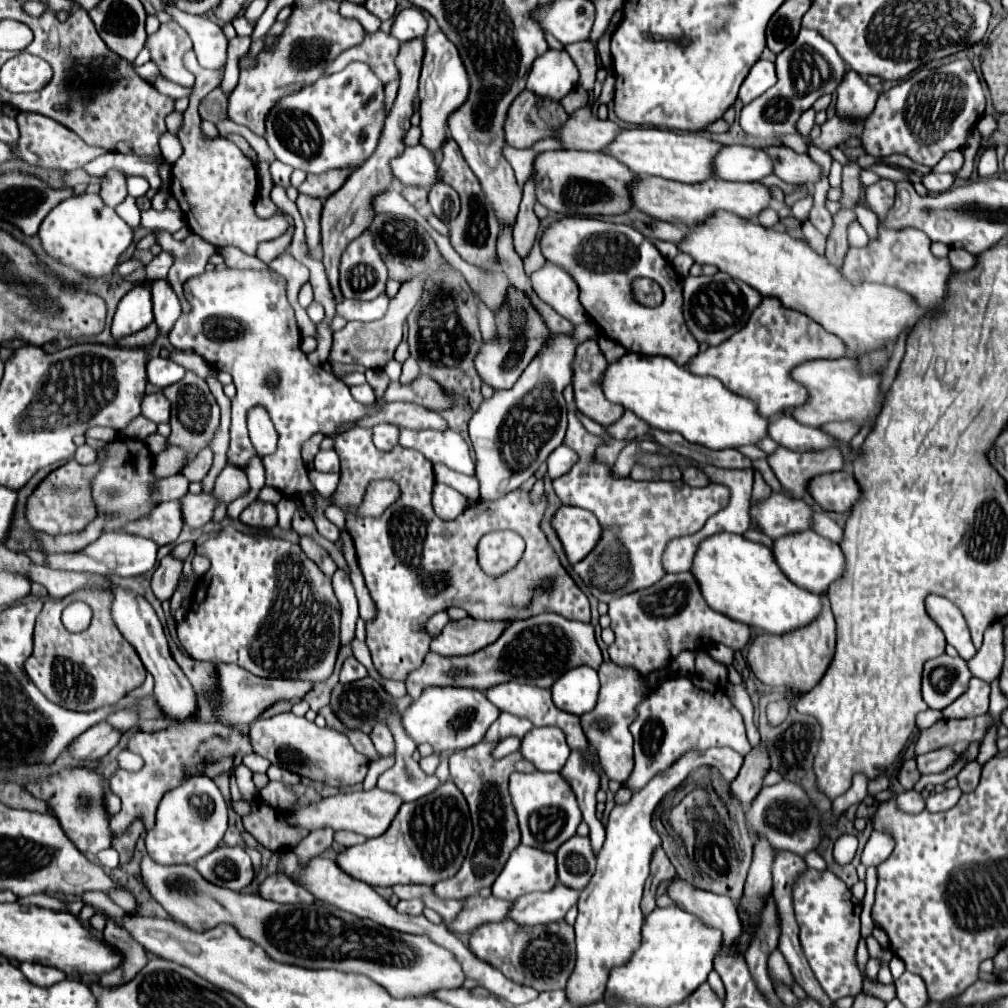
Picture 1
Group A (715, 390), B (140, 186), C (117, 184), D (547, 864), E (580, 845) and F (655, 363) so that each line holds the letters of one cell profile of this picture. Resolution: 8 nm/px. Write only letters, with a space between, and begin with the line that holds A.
A F
B
C
D
E

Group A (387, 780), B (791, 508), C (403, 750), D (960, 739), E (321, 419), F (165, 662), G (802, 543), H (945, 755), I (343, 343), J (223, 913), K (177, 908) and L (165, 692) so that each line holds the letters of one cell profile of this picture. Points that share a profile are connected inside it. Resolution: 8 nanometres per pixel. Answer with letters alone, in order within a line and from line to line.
A C
B
D
E
F L
G
H
I
J K

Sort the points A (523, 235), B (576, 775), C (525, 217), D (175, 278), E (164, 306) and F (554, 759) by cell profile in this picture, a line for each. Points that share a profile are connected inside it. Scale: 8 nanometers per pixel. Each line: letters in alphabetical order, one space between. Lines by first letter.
A C
B
D
E
F

